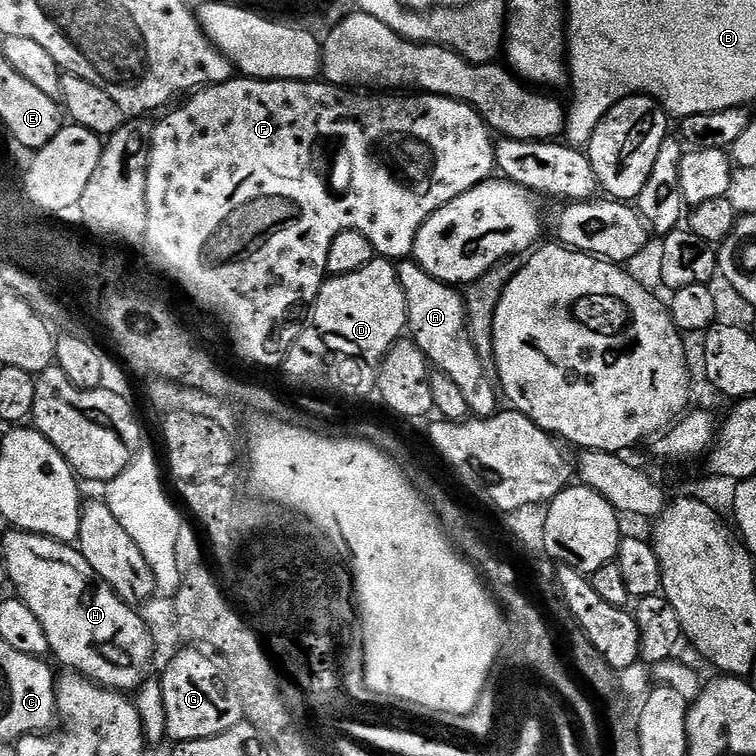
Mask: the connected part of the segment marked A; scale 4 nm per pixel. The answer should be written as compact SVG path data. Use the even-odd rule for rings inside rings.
M405 258L399 261L396 273L402 286L402 294L406 296L407 331L410 333L410 339L419 346L424 357L428 359L429 365L435 371L444 372L446 378L451 378L454 381L454 386L458 386L458 390L462 390L462 394L466 397L468 411L473 417L496 415L498 411L498 405L496 405L498 389L490 386L490 382L486 382L486 374L482 374L482 362L478 362L478 354L468 337L468 314L464 311L465 297L461 293L459 296L456 293L459 291L453 285L442 282L426 270L422 270L422 266L416 263L415 259Z

